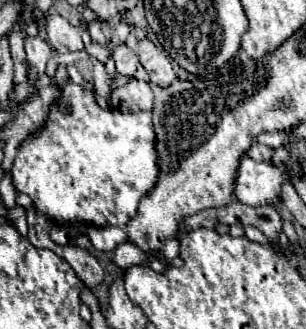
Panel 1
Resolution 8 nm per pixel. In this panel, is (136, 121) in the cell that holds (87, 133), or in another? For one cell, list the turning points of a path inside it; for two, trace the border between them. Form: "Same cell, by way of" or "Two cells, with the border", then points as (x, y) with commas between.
Same cell, by way of (110, 148)

